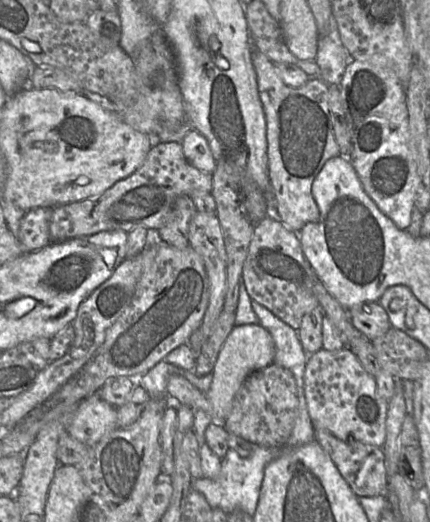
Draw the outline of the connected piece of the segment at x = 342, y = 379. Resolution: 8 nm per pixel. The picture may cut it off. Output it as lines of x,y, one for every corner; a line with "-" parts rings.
349,347
338,351
320,349
308,355
304,371
304,395
314,430
324,429
343,441
359,441
382,448
386,438
385,421
389,401
377,393
375,377
364,370

